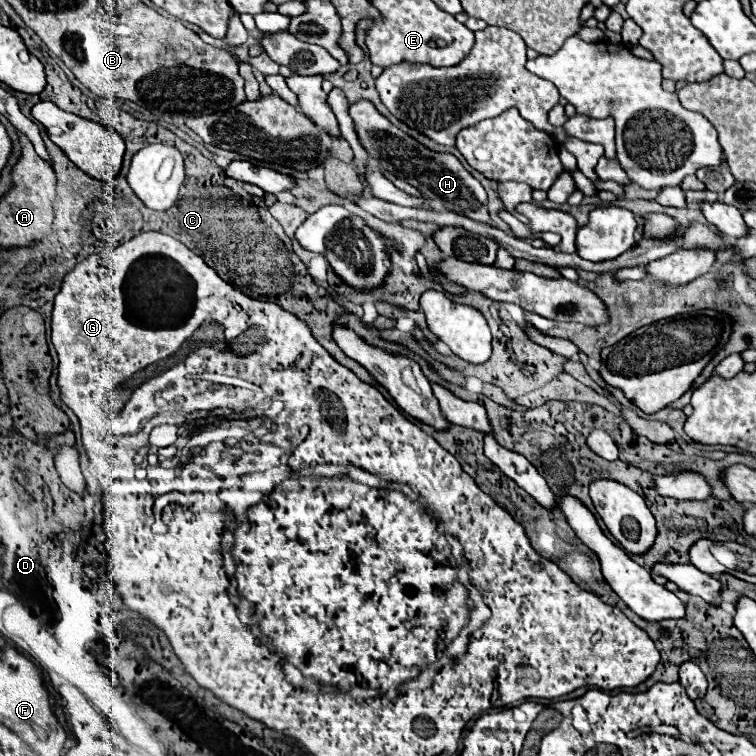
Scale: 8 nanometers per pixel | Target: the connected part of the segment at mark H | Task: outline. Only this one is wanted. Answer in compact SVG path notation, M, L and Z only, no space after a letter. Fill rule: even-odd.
M358 101L350 105L350 115L356 123L356 133L364 149L372 159L380 163L386 171L396 175L398 179L408 181L414 185L422 195L426 195L434 205L442 205L440 209L464 215L468 219L474 219L478 223L490 225L490 213L488 213L488 197L484 187L462 167L462 163L450 155L450 153L434 153L414 141L410 135L394 127L386 117L382 117L376 107L370 101Z

